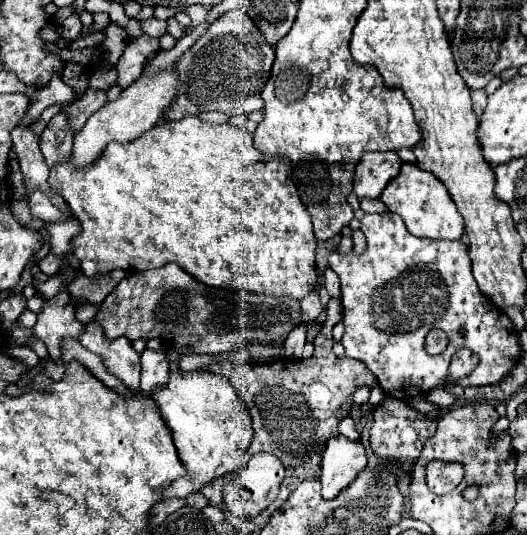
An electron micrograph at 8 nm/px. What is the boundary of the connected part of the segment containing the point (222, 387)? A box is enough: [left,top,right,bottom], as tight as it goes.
[151,369,255,499]

